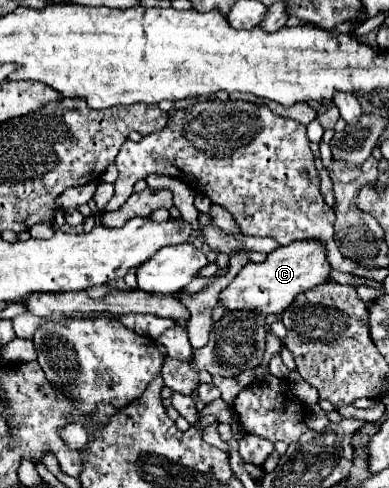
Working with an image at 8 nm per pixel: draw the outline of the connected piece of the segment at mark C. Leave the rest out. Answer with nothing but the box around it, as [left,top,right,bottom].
[218,241,332,315]

